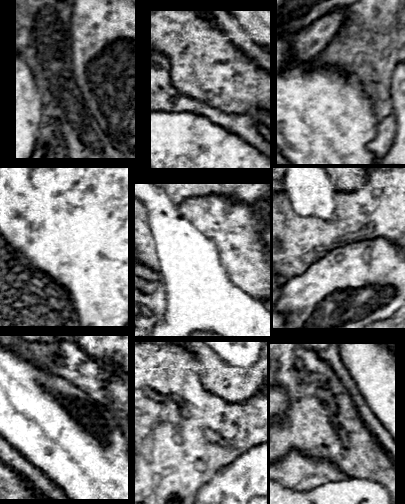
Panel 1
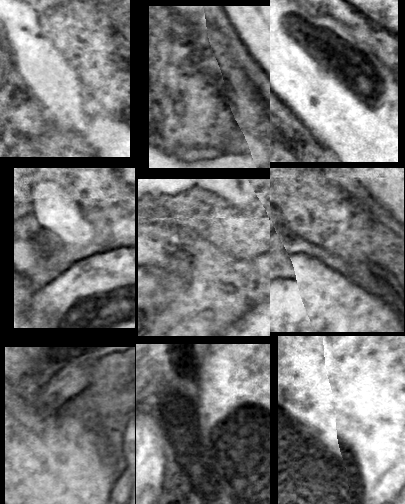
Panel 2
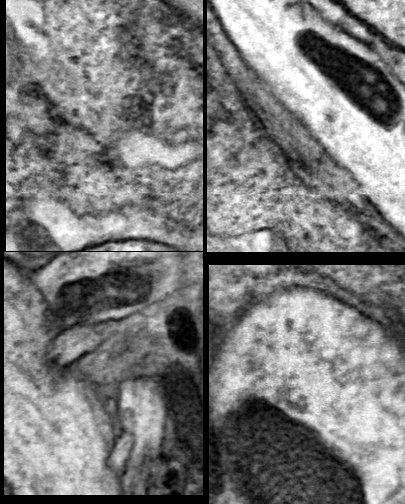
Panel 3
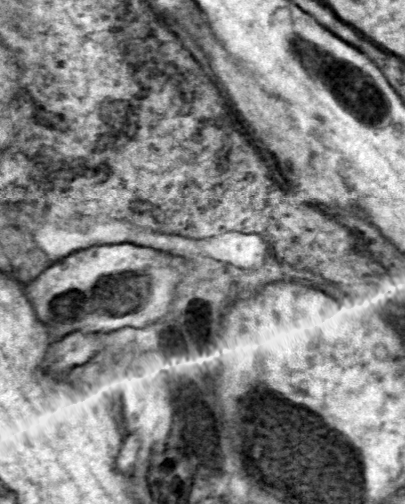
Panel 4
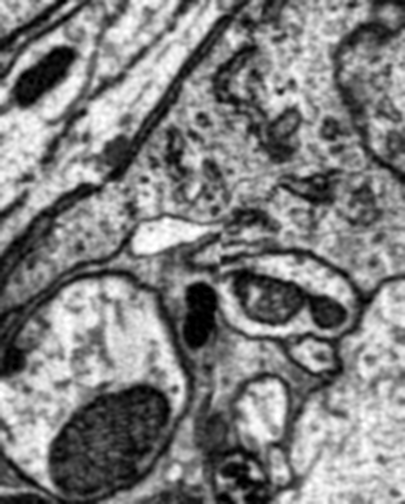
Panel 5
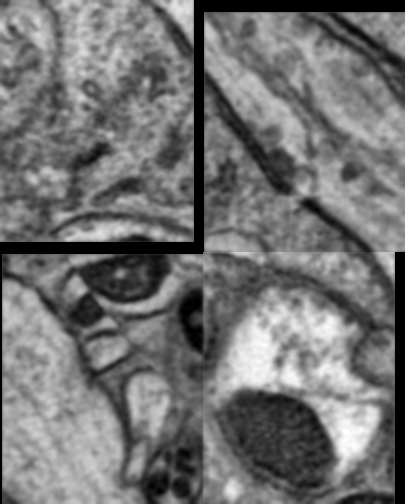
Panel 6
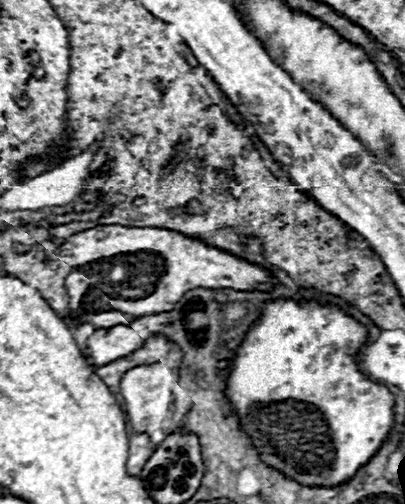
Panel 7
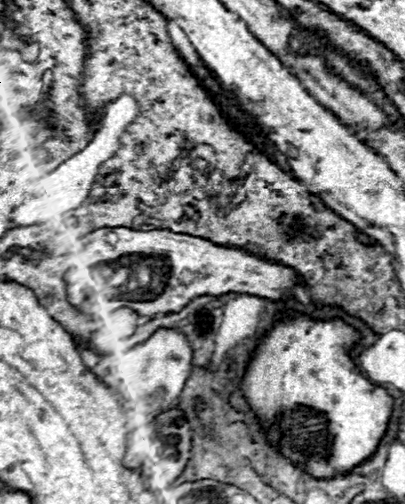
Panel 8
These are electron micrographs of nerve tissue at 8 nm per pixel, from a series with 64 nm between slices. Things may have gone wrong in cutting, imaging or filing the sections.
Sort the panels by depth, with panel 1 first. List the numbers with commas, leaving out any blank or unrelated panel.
1, 2, 3, 4, 5, 6, 7, 8

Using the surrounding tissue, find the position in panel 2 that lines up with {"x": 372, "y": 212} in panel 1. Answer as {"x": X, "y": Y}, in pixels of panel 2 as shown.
{"x": 116, "y": 224}

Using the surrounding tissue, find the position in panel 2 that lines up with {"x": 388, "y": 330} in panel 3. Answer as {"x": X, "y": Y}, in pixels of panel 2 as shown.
{"x": 377, "y": 300}

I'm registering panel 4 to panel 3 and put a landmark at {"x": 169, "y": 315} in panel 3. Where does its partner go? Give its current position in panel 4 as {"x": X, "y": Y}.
{"x": 158, "y": 327}

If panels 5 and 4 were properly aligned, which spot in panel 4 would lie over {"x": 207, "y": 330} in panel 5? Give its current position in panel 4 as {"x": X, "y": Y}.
{"x": 191, "y": 347}

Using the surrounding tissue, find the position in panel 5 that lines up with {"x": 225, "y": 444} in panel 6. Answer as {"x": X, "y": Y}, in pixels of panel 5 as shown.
{"x": 161, "y": 443}

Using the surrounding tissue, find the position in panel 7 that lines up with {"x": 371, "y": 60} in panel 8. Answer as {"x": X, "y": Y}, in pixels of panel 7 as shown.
{"x": 365, "y": 57}

